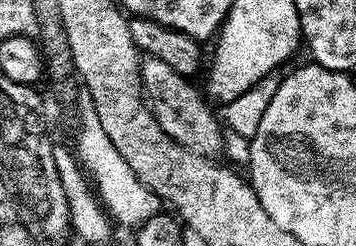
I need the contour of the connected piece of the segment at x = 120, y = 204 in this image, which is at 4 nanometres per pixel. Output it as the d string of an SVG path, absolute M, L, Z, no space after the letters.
M83 102L80 103L79 110L81 128L77 133L77 139L80 146L87 151L84 156L81 156L81 164L93 177L98 199L105 205L106 211L115 220L117 218L121 223L132 224L132 226L141 225L149 218L156 216L161 210L159 195L144 186L133 174L129 162L125 162L125 158L117 154L117 146L109 142L109 134L105 134L105 129L101 126L101 118L97 118L95 107L90 102Z

